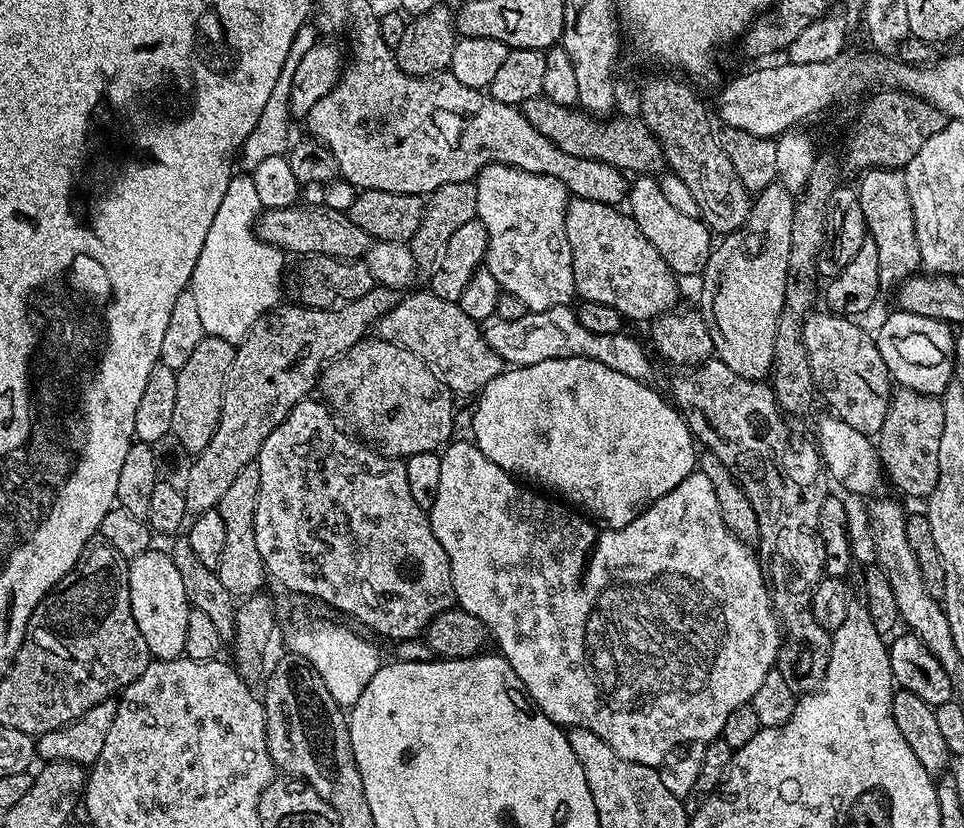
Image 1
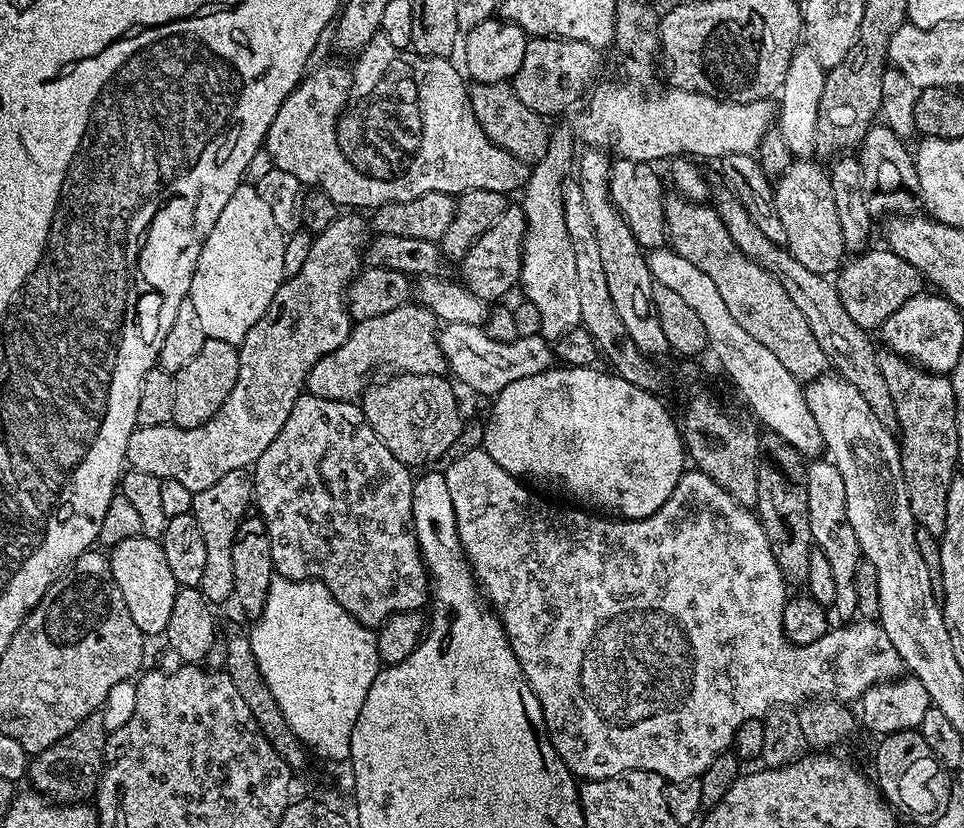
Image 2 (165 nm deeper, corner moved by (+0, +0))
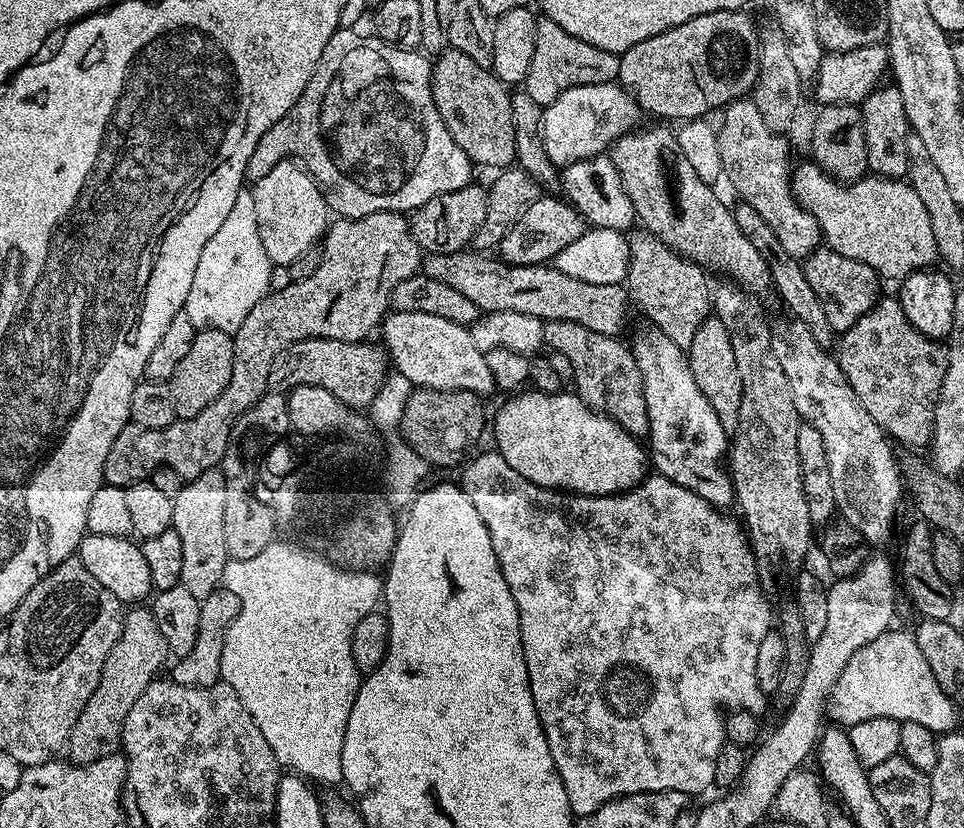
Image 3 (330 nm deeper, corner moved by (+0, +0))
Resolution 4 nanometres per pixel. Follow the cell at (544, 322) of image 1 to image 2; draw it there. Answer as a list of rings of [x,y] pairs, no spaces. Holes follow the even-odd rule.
[[[444,324],[438,332],[440,352],[447,371],[453,372],[468,388],[488,398],[495,397],[510,382],[547,372],[554,364],[554,348],[543,336],[517,336],[514,342],[498,342],[484,333],[478,324]]]

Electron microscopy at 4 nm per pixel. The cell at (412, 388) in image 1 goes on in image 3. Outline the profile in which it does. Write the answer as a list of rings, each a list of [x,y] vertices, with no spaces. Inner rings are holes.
[[[421,388],[413,391],[405,406],[403,438],[428,464],[437,469],[448,468],[460,459],[463,461],[479,442],[484,432],[484,403],[476,393],[466,390]]]

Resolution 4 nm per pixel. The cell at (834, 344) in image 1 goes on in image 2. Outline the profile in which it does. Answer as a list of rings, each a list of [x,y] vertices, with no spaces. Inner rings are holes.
[[[672,194],[665,199],[664,217],[668,227],[667,243],[672,251],[682,254],[682,258],[698,266],[698,270],[710,274],[718,294],[722,294],[730,314],[734,314],[742,330],[754,334],[754,338],[774,353],[774,358],[778,358],[778,362],[782,362],[782,366],[786,366],[797,380],[807,382],[825,375],[828,359],[822,346],[814,342],[814,334],[810,334],[810,326],[806,326],[802,310],[790,302],[790,294],[786,294],[782,282],[778,282],[774,274],[767,272],[734,244],[730,230],[726,230],[715,207]]]

